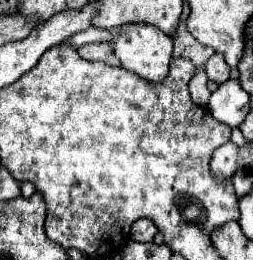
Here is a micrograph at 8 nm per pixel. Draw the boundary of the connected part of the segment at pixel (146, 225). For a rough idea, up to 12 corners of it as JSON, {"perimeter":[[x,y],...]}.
{"perimeter":[[139,219],[131,227],[131,239],[151,243],[157,229],[151,219]]}

